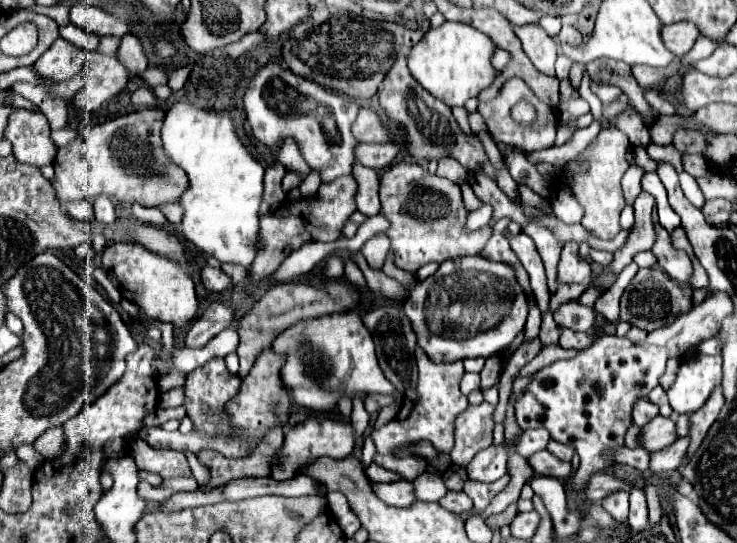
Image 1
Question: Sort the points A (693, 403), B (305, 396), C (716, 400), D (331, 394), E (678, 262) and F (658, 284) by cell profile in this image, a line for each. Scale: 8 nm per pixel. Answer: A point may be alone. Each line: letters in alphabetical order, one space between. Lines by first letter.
A
B D
C
E
F

